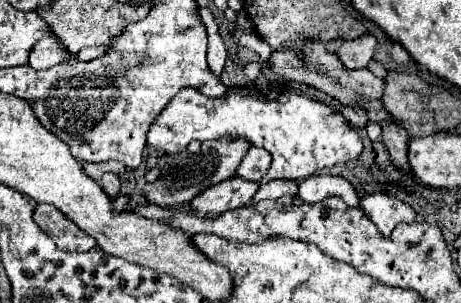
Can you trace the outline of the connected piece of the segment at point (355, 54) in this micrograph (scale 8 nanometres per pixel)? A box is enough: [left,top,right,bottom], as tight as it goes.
[336,34,376,70]

